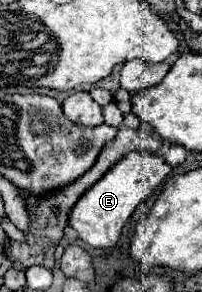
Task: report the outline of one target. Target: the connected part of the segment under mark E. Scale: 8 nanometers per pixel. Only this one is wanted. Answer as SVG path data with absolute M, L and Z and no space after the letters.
M139 150L129 152L117 164L113 164L109 172L103 178L99 178L75 202L75 206L69 212L69 226L77 230L83 242L95 248L115 246L133 210L157 190L157 186L169 176L169 172L171 172L171 166L163 160L163 156L151 154L151 152L139 152Z

